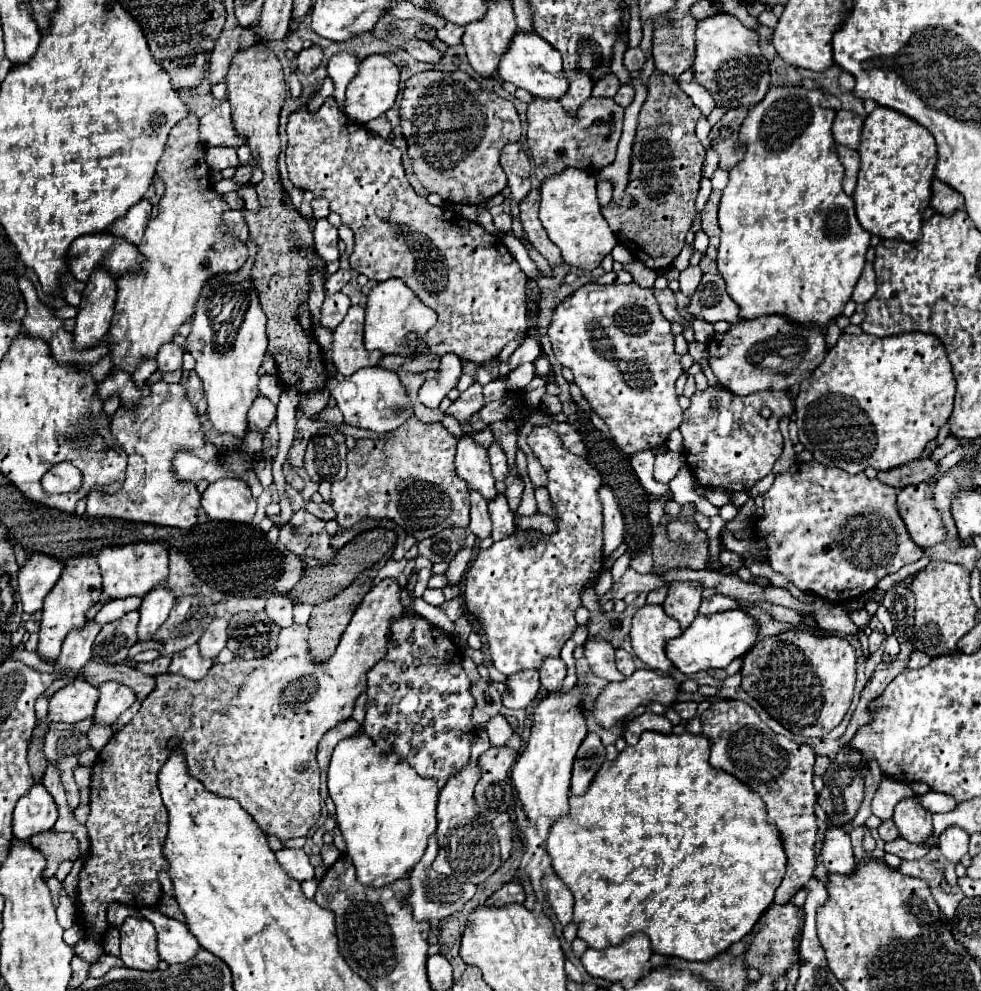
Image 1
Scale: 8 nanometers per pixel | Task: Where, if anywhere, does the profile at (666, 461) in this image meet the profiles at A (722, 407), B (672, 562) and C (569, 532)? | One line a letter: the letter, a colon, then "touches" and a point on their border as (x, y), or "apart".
A: touches (684, 457)
B: apart
C: apart

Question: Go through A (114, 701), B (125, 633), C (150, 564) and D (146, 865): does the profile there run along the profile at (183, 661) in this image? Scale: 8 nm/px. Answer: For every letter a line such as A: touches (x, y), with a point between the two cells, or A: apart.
A: apart
B: apart
C: apart
D: touches (187, 677)

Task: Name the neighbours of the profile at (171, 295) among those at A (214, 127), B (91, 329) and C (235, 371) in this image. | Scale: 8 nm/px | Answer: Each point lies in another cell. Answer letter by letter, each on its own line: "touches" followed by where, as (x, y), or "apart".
A: touches (199, 134)
B: touches (114, 306)
C: touches (205, 284)

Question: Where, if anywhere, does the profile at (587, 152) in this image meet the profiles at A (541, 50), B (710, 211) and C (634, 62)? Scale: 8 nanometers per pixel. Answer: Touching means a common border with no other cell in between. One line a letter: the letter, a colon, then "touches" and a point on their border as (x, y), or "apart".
A: touches (546, 99)
B: apart
C: apart

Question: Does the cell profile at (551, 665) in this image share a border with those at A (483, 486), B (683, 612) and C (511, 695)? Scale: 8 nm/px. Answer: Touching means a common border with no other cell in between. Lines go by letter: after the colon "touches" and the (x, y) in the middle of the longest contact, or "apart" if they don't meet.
A: apart
B: apart
C: touches (539, 678)

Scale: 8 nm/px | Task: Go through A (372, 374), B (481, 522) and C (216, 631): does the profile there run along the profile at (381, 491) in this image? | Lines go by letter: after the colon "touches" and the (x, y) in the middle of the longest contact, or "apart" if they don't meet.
A: touches (401, 424)
B: touches (469, 510)
C: apart

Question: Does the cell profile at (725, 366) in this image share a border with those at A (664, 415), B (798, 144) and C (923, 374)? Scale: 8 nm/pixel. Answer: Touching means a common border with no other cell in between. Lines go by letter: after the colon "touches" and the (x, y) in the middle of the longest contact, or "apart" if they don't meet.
A: apart
B: touches (786, 319)
C: touches (814, 368)

